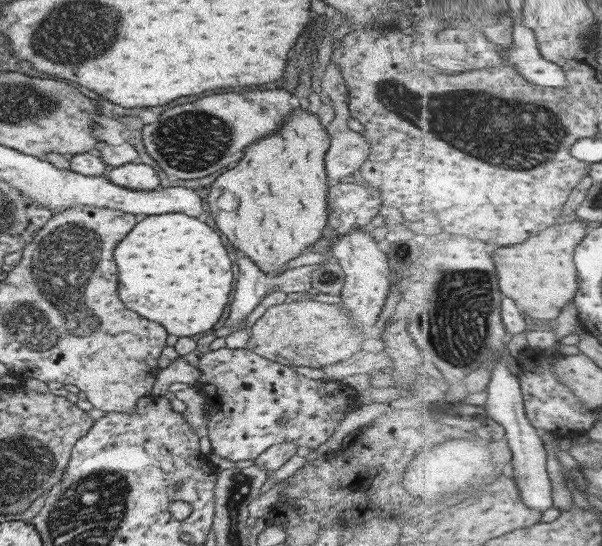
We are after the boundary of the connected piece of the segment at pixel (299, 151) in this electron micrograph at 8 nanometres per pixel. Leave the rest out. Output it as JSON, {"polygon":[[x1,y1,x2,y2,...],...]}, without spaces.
{"polygon":[[300,109,287,117,284,125,275,132,244,147,244,155,236,163,236,167,216,177,202,194,206,199,209,215,214,217,212,221,216,223,220,233,230,241,232,247,246,253,248,259,252,259,265,274,273,274,272,271,275,273,278,267,292,257,305,253,306,247,310,247,318,237,322,238,327,221,326,193,331,183,326,178,323,165,324,152,329,146,325,126,320,123,315,112]]}

